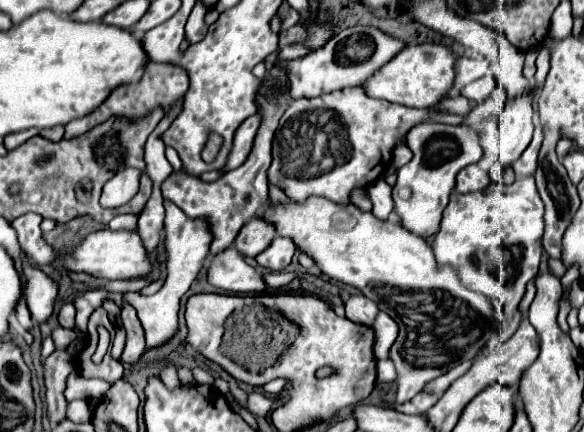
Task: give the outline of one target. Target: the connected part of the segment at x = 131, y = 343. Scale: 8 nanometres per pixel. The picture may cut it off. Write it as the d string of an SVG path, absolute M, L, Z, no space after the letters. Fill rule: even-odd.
M128 302L122 304L122 322L124 322L128 338L126 338L126 348L120 356L120 362L122 364L136 364L140 360L140 356L144 354L144 330L142 330L136 310Z

